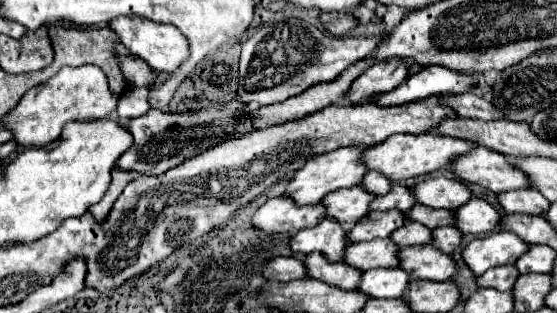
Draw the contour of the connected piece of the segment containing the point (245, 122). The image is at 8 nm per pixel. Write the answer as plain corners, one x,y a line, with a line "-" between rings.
240,100
224,102
224,104
210,104
208,108
202,108
198,112
162,112
162,110
148,110
148,114
130,120
128,130
134,136
134,144
120,156
118,168
126,172
136,172
142,176
158,176
164,174
182,162
214,148
216,144
222,144
226,140
242,138
250,130
254,130
254,124
250,122
248,104

